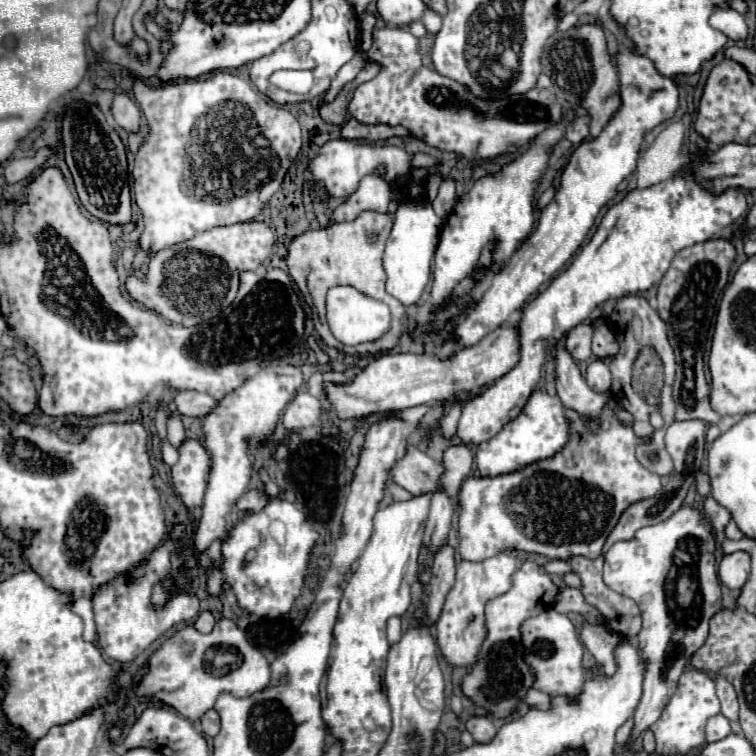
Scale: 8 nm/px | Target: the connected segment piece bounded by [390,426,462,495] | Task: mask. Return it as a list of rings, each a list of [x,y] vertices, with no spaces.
[[[439,426],[430,431],[428,436],[428,448],[425,452],[414,445],[406,445],[406,453],[390,469],[392,481],[410,491],[412,495],[432,493],[438,489],[438,479],[444,471],[443,452],[452,444],[462,443],[457,435],[450,439],[443,437]]]

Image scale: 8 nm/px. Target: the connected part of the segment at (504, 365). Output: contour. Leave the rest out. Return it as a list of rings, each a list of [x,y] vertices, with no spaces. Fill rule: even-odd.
[[[506,325],[492,331],[478,345],[460,349],[448,359],[436,355],[412,353],[380,353],[362,373],[346,385],[326,385],[328,405],[334,407],[340,419],[382,413],[384,409],[400,411],[436,399],[452,399],[464,391],[482,391],[482,387],[498,381],[520,361],[520,331],[518,325]]]

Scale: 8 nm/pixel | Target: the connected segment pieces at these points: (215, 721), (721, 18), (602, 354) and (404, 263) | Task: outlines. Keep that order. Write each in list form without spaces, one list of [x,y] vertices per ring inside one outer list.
[[[214,709],[204,713],[204,717],[202,717],[202,731],[208,737],[216,737],[218,735],[218,731],[220,731],[220,715]]]
[[[716,9],[716,13],[710,17],[710,25],[714,29],[720,29],[734,41],[742,41],[748,37],[748,25],[744,17],[734,9]]]
[[[600,323],[596,325],[596,333],[594,333],[594,339],[592,339],[592,353],[598,359],[610,359],[610,357],[614,357],[618,353],[618,341]]]
[[[406,201],[394,213],[394,227],[384,253],[384,269],[388,275],[386,289],[406,307],[418,303],[424,287],[430,281],[430,273],[432,273],[430,267],[438,245],[440,227],[442,227],[442,219],[434,213],[428,201]]]

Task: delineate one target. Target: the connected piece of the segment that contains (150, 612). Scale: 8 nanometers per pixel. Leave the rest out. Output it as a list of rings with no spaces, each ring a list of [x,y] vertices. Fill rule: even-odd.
[[[176,525],[170,531],[170,539],[166,539],[150,557],[146,563],[136,567],[134,571],[116,577],[114,581],[100,587],[92,599],[94,615],[96,615],[96,627],[98,627],[98,639],[104,653],[118,661],[118,663],[132,663],[144,649],[148,649],[166,629],[170,629],[176,623],[194,619],[200,611],[198,599],[188,589],[188,593],[180,593],[180,597],[172,597],[164,609],[152,609],[150,605],[150,591],[156,581],[166,581],[166,577],[172,573],[172,553],[182,545],[180,539],[184,535],[184,527]]]

